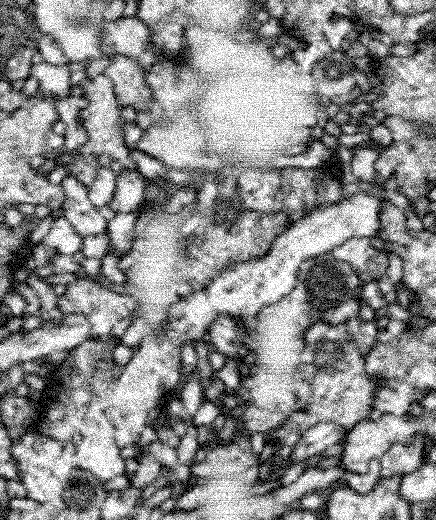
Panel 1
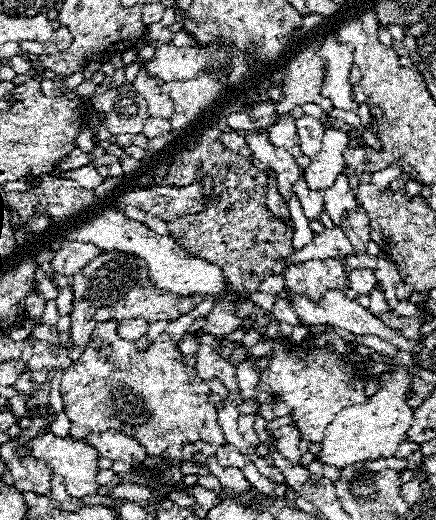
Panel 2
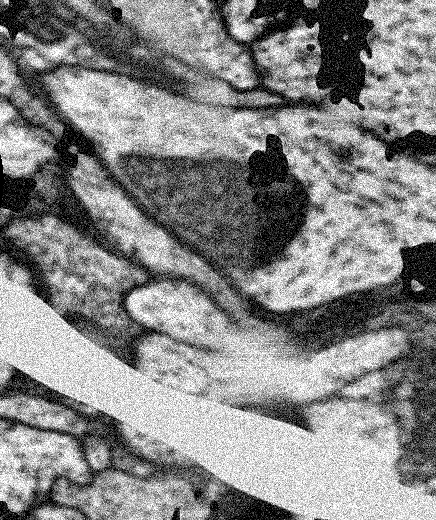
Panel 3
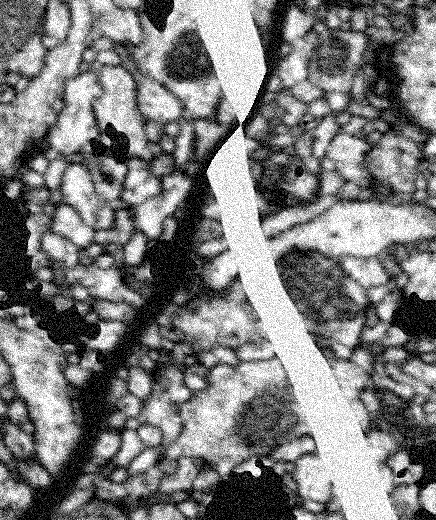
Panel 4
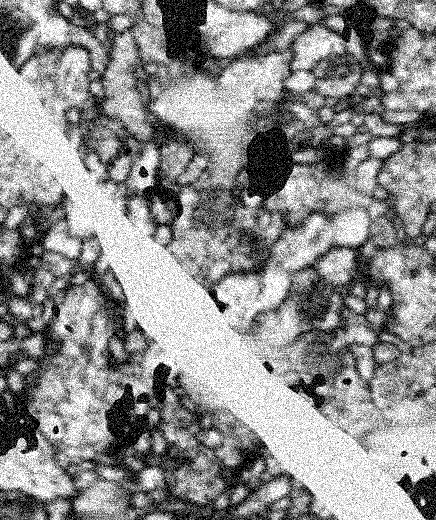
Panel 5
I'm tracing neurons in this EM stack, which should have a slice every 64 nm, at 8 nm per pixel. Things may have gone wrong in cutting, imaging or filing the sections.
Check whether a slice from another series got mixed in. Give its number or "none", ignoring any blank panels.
3

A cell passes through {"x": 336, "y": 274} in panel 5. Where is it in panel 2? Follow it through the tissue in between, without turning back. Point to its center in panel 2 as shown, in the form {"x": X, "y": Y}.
{"x": 74, "y": 256}

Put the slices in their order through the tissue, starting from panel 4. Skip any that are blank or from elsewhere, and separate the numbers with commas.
4, 2, 1, 5

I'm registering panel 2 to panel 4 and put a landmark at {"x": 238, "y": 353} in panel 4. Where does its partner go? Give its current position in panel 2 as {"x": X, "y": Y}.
{"x": 142, "y": 329}

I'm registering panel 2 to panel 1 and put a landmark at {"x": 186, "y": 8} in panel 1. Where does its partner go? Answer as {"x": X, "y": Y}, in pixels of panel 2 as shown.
{"x": 242, "y": 11}

